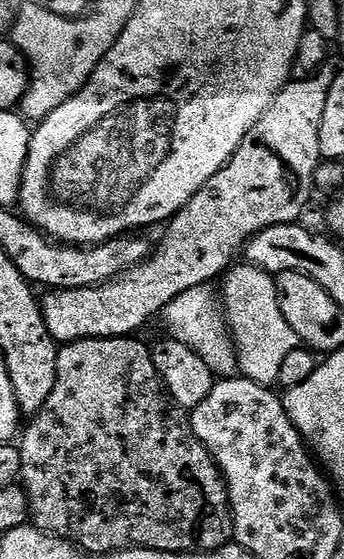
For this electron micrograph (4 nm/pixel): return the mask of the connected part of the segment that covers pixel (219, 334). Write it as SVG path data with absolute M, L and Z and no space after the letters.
M205 286L186 290L186 294L178 294L174 302L164 307L162 321L168 327L167 335L173 340L182 342L210 366L213 377L232 378L237 375L238 361L236 359L236 346L232 343L232 337L228 331L222 311L221 301L212 293L211 287Z

